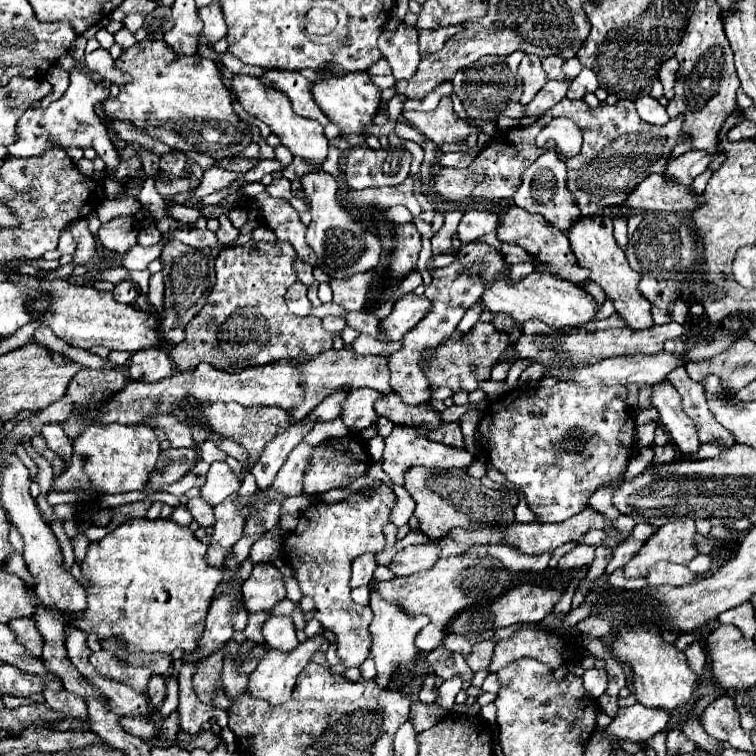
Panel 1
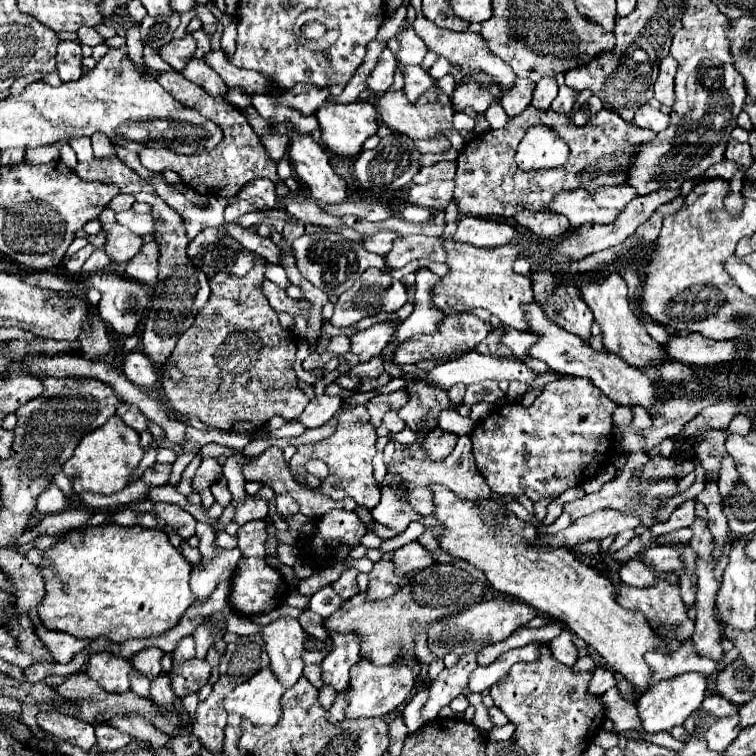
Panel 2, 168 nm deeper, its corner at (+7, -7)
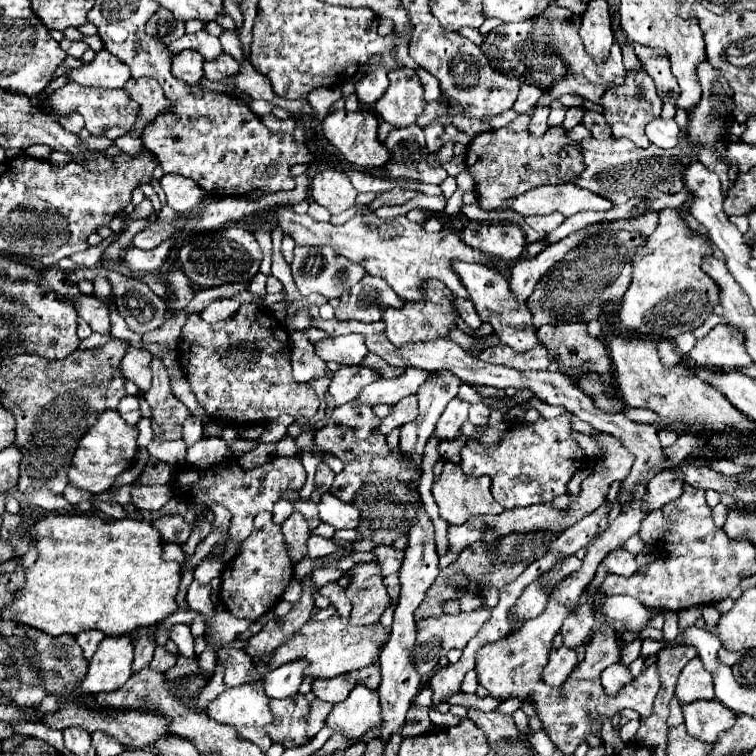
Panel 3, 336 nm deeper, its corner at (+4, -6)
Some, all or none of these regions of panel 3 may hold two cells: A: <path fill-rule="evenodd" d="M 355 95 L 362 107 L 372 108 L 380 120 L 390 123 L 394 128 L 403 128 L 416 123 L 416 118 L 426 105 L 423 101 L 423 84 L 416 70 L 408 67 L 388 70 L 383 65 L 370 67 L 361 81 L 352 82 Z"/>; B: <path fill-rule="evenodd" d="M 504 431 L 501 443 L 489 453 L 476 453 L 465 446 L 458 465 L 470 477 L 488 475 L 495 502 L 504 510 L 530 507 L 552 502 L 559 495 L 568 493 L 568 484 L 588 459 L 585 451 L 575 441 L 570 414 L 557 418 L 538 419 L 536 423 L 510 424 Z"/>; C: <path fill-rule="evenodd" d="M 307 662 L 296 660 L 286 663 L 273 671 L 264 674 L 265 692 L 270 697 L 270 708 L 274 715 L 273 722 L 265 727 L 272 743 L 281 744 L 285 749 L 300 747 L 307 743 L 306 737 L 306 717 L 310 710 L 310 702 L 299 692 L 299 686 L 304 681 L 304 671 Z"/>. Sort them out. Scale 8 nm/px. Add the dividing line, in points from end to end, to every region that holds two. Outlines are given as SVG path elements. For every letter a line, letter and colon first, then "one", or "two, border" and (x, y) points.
A: two, border (388, 70), (386, 89), (375, 101), (372, 108)
B: one
C: two, border (297, 691), (294, 695), (286, 698), (270, 698)

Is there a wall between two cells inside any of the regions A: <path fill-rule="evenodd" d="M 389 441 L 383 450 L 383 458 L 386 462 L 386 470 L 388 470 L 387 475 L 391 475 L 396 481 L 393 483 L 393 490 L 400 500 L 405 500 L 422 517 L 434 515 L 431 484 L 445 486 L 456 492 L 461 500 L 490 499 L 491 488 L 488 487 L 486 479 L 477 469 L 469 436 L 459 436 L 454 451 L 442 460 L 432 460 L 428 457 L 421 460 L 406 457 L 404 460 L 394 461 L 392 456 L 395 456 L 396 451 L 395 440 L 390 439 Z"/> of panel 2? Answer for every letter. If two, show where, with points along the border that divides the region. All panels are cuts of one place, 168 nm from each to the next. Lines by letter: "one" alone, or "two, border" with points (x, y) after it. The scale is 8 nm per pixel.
A: one

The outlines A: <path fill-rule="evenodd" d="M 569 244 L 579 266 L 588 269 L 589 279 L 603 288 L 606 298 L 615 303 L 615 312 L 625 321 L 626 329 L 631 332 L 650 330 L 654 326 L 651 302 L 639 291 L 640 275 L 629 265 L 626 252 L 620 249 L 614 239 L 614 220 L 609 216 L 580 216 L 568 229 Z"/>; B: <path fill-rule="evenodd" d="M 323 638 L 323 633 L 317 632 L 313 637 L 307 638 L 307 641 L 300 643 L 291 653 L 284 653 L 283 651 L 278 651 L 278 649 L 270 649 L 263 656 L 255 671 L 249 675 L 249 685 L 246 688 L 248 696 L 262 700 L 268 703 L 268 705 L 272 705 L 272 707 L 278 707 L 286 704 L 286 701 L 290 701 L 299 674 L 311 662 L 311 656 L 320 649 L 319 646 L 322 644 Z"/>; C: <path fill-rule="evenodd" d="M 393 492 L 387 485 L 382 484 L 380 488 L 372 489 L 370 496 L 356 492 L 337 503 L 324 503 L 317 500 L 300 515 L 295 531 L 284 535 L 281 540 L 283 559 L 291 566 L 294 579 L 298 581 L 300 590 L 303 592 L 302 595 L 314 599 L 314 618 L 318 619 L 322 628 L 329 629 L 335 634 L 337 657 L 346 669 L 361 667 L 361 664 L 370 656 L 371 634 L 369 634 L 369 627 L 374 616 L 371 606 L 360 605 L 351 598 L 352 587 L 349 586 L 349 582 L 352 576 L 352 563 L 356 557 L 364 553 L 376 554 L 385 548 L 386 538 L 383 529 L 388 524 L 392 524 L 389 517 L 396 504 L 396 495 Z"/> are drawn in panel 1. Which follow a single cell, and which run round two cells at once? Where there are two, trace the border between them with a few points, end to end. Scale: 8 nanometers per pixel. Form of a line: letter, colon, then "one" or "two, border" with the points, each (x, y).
A: one
B: one
C: one

